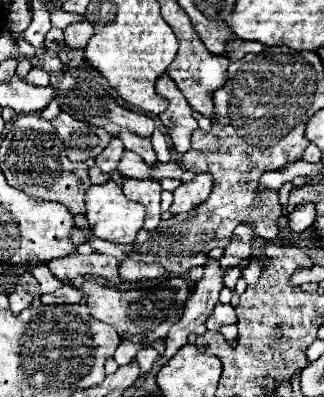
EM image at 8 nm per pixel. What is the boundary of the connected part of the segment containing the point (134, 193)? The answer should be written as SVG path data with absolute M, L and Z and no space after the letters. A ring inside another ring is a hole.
M124 178L122 190L128 200L140 202L146 206L146 222L144 228L152 230L160 224L160 184L154 184L152 180L134 180L134 178Z

